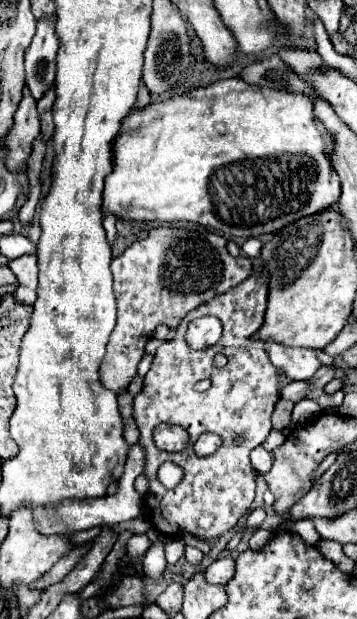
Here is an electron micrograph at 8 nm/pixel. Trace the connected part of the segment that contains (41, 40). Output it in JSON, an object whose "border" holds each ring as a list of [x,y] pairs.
{"border":[[[46,16],[44,20],[40,20],[36,36],[28,46],[28,54],[24,54],[26,84],[36,102],[54,86],[56,52],[58,52],[58,38],[54,32],[54,24],[56,24],[54,16]]]}

